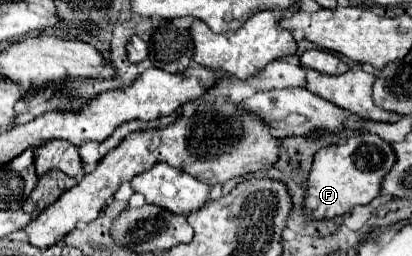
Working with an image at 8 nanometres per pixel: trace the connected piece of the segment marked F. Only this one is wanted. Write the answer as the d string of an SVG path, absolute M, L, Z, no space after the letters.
M375 134L349 138L343 146L327 146L315 154L315 162L307 180L305 208L313 218L333 218L351 212L355 206L365 206L381 194L381 180L395 164L395 154L389 142Z

